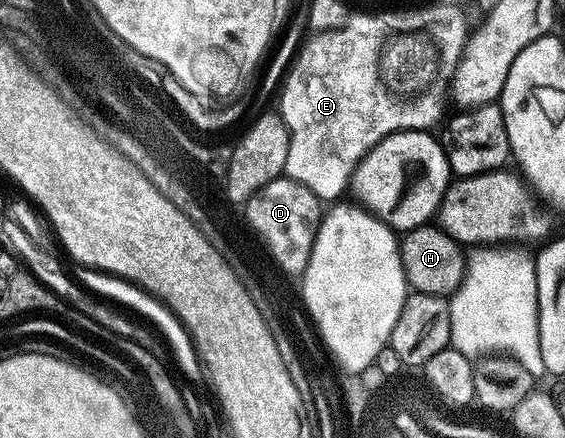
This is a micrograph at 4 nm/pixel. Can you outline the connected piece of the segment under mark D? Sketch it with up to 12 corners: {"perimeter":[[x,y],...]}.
{"perimeter":[[274,177],[245,202],[248,225],[287,275],[307,269],[324,212]]}

